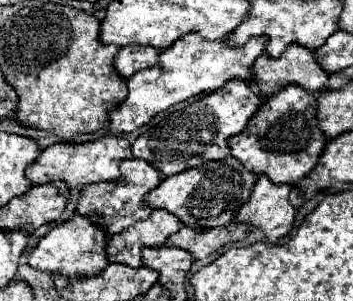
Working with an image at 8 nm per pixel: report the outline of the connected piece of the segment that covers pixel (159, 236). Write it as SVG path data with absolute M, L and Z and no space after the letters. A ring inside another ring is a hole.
M153 209L153 213L121 233L113 235L107 243L107 257L113 263L121 263L138 268L141 263L141 251L145 247L159 247L165 245L167 237L179 231L183 223L175 219L165 209Z

